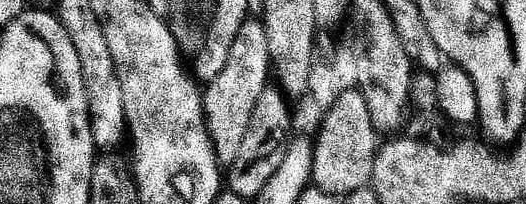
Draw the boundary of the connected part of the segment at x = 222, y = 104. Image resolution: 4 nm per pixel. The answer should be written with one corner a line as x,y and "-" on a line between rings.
249,20
235,37
233,52
229,52
229,64
225,64
221,76
212,80
203,94
203,116
207,119
207,131
211,133
215,157
224,167
232,166
241,153
245,132
249,132
249,120
253,120
253,108
257,108
257,100
269,84
272,70
269,40
262,21

